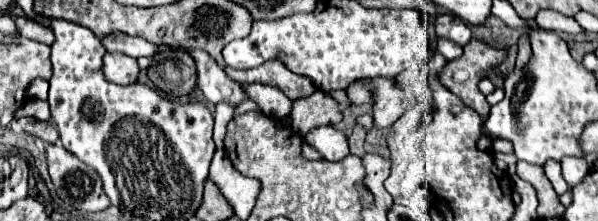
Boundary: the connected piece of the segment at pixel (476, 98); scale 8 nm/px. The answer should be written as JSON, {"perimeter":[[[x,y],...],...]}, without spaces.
{"perimeter":[[[472,38],[466,46],[464,46],[464,54],[458,58],[458,60],[452,60],[452,62],[446,62],[444,68],[440,70],[438,74],[438,80],[440,84],[444,84],[444,88],[448,88],[452,94],[456,94],[464,106],[472,108],[474,112],[478,112],[482,116],[482,130],[484,130],[484,122],[486,122],[486,116],[488,116],[488,110],[490,110],[490,104],[486,102],[486,96],[478,90],[478,82],[484,78],[484,74],[498,66],[504,58],[506,58],[506,50],[498,50],[494,46],[488,46],[476,38]]]}

